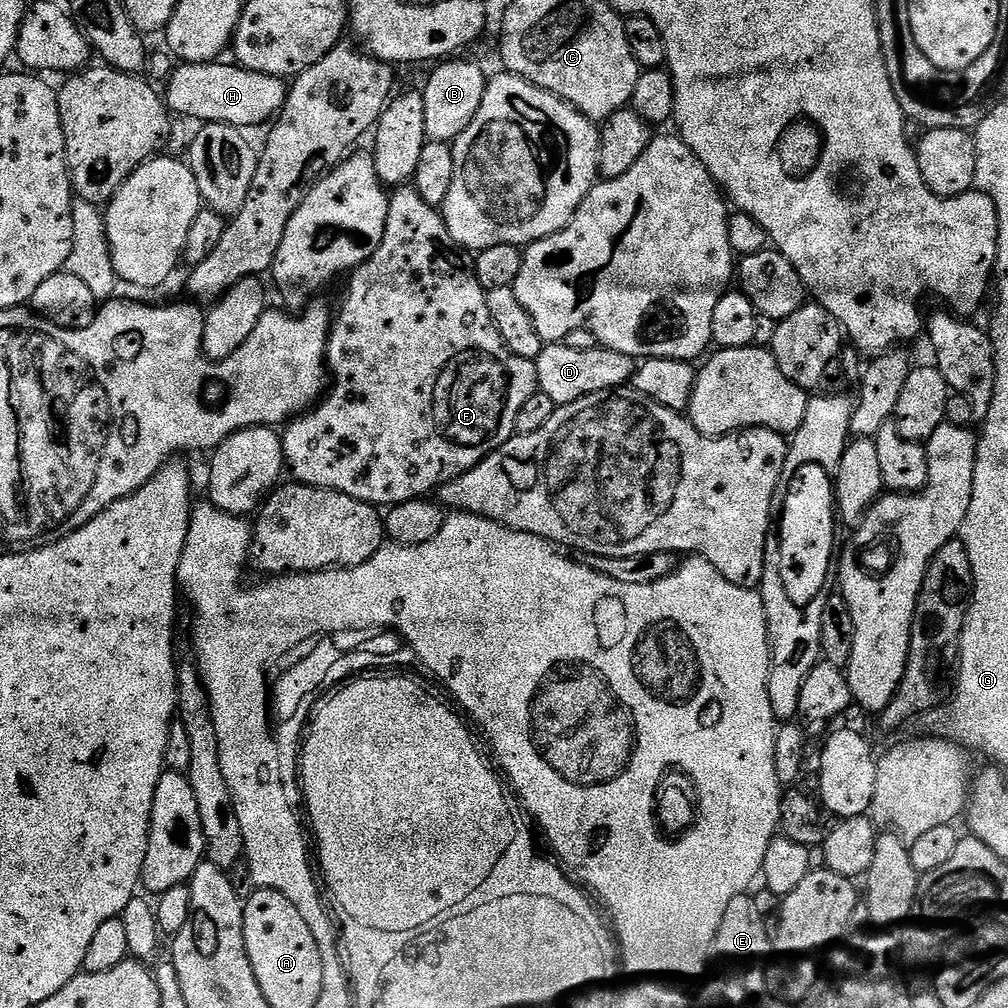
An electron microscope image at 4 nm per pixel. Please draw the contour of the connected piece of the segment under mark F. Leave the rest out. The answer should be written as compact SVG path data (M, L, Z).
M400 186L391 193L386 214L386 234L382 234L378 250L374 250L370 259L351 273L350 279L352 281L348 284L344 305L337 316L335 313L328 333L326 368L330 373L330 387L318 406L297 415L283 429L284 463L290 476L292 472L293 481L350 494L350 498L358 498L367 504L391 506L418 500L435 493L454 478L466 474L485 456L512 439L516 430L518 409L526 403L526 398L530 398L530 394L538 390L536 361L518 358L518 354L514 354L508 349L506 342L502 342L502 334L498 334L498 326L494 326L494 318L490 318L490 310L486 306L488 294L476 277L473 253L465 250L458 242L454 242L454 238L450 238L450 230L443 215L426 202L422 202L415 187Z

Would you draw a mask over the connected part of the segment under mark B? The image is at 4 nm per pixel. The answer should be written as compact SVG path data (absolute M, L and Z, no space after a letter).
M448 58L437 63L436 68L428 76L428 81L422 85L424 101L426 102L426 137L443 144L454 142L474 122L474 114L482 106L486 75L476 64L468 60Z

